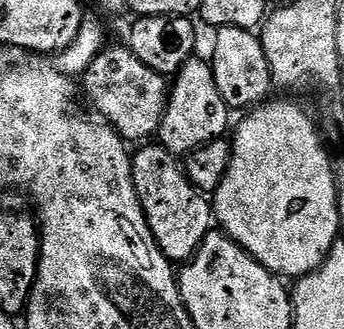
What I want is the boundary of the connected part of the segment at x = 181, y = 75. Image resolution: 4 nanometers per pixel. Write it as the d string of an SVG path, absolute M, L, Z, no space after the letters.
M189 58L184 68L180 68L180 72L173 75L172 85L168 90L166 115L156 135L157 141L165 150L179 156L191 154L193 150L215 142L231 129L232 111L224 104L220 88L216 88L214 67L209 61L201 62L200 58Z

